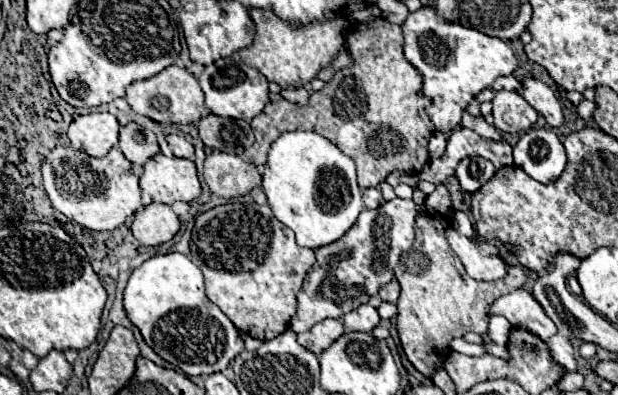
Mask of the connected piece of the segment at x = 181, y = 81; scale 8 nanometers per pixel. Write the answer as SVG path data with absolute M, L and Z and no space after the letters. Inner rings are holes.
M169 66L163 72L147 78L147 80L133 82L127 88L127 102L129 102L131 110L135 110L137 114L147 116L155 122L193 124L211 113L203 104L203 90L201 90L197 78L179 66Z

